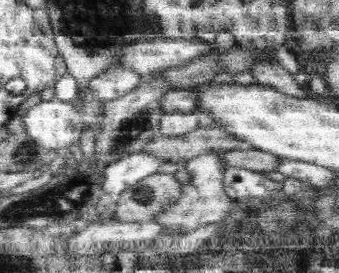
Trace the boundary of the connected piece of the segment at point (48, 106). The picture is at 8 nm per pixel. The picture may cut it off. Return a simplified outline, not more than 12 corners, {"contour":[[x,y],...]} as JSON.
{"contour":[[92,79],[73,100],[54,96],[26,110],[25,130],[44,148],[80,146],[90,130],[94,149],[107,102]]}

